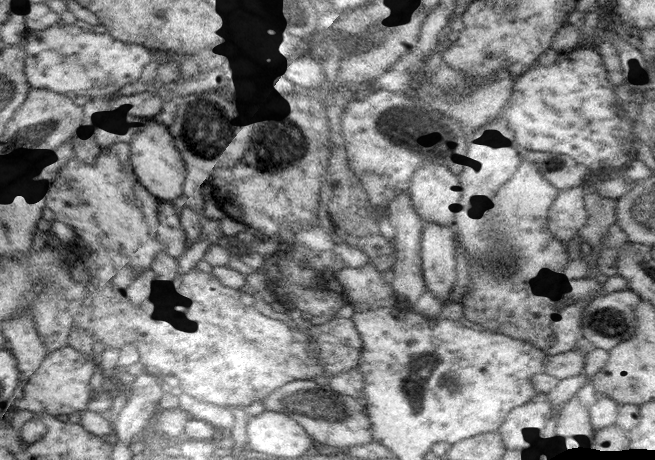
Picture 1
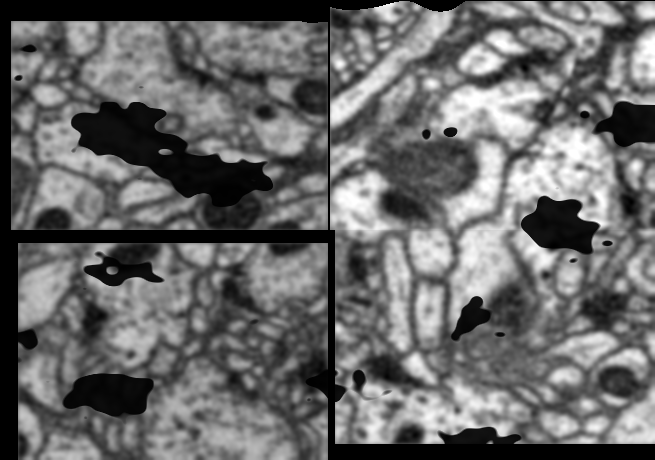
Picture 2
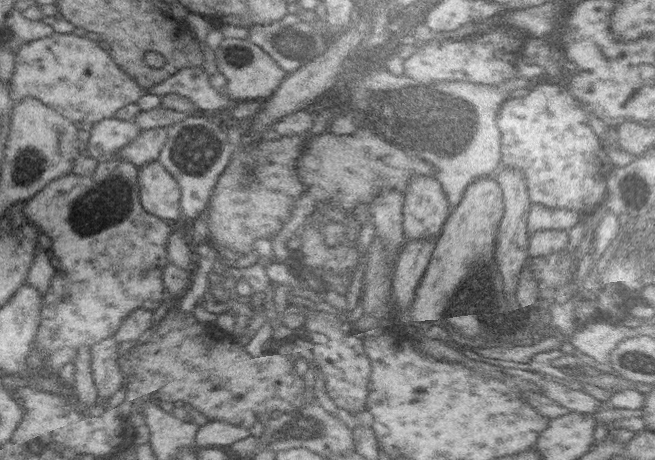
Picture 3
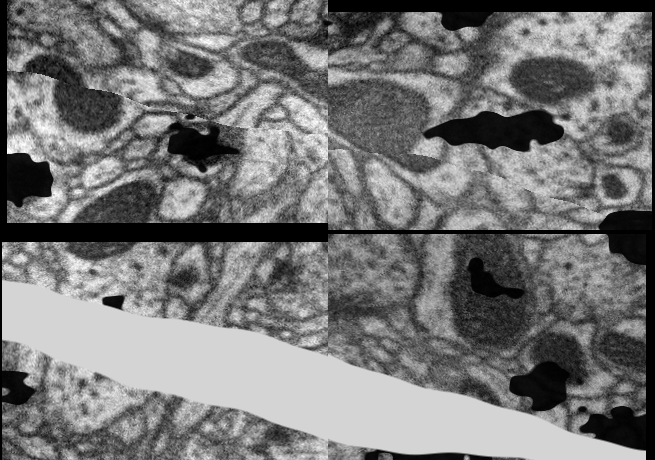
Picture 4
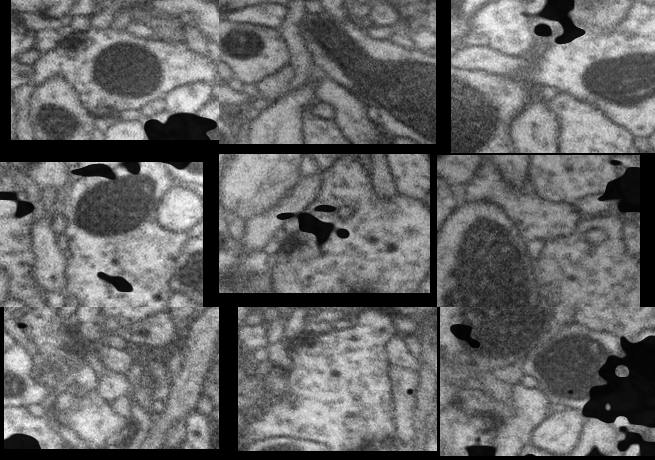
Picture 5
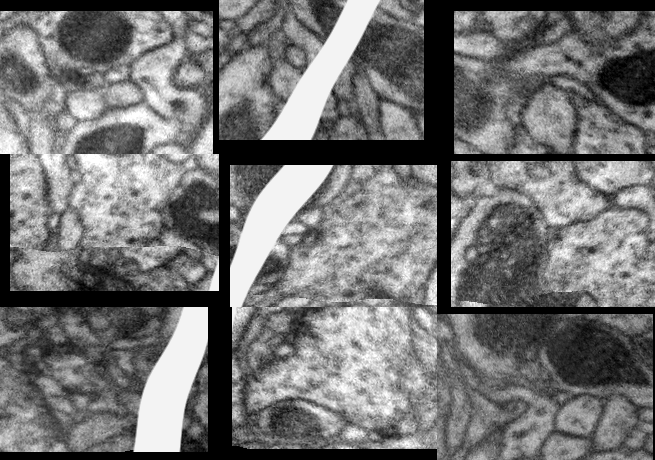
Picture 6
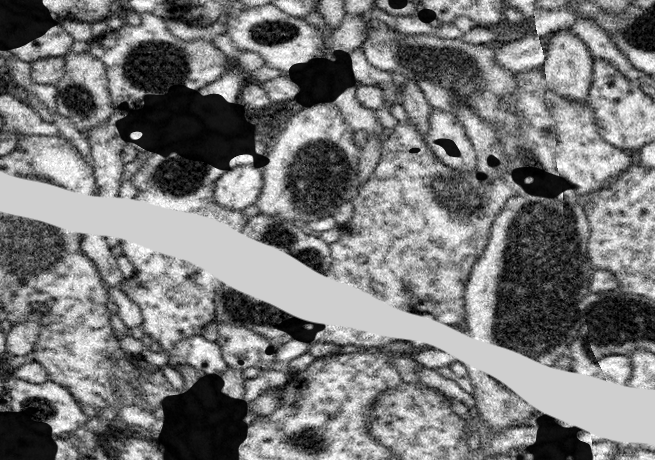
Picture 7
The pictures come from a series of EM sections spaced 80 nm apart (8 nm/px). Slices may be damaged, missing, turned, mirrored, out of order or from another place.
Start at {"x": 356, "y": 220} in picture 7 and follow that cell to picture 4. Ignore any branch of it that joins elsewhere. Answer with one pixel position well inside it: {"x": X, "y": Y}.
{"x": 358, "y": 273}

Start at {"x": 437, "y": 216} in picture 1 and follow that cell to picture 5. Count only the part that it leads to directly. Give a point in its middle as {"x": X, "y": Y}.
{"x": 411, "y": 166}

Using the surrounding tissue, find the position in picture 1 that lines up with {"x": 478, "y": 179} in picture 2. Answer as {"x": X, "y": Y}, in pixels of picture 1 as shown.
{"x": 489, "y": 96}

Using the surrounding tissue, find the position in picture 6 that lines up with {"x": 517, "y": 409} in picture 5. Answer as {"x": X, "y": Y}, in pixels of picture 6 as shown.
{"x": 538, "y": 397}

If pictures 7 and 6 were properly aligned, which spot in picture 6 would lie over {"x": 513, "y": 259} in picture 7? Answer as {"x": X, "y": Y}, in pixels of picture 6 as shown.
{"x": 475, "y": 257}

